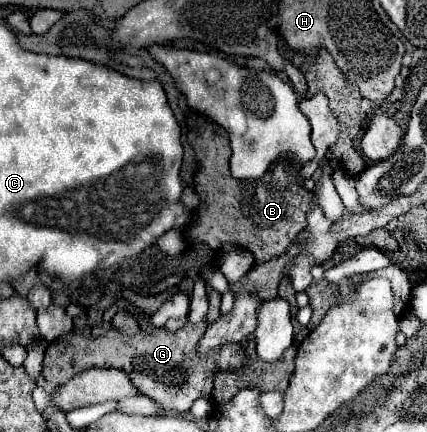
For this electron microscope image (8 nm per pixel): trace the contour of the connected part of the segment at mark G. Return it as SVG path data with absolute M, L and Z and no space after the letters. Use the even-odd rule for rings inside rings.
M203 319L201 323L185 323L179 331L169 333L165 329L149 327L147 331L139 331L137 335L125 335L119 329L111 329L105 335L93 339L85 337L81 331L71 331L49 343L43 359L43 377L49 385L63 385L67 379L75 377L83 369L89 367L115 367L129 375L133 387L161 405L165 411L187 413L191 405L199 397L211 397L213 393L213 377L215 371L233 371L247 363L247 353L241 343L223 345L219 351L207 353L207 357L197 355L197 345L207 331L209 323Z

